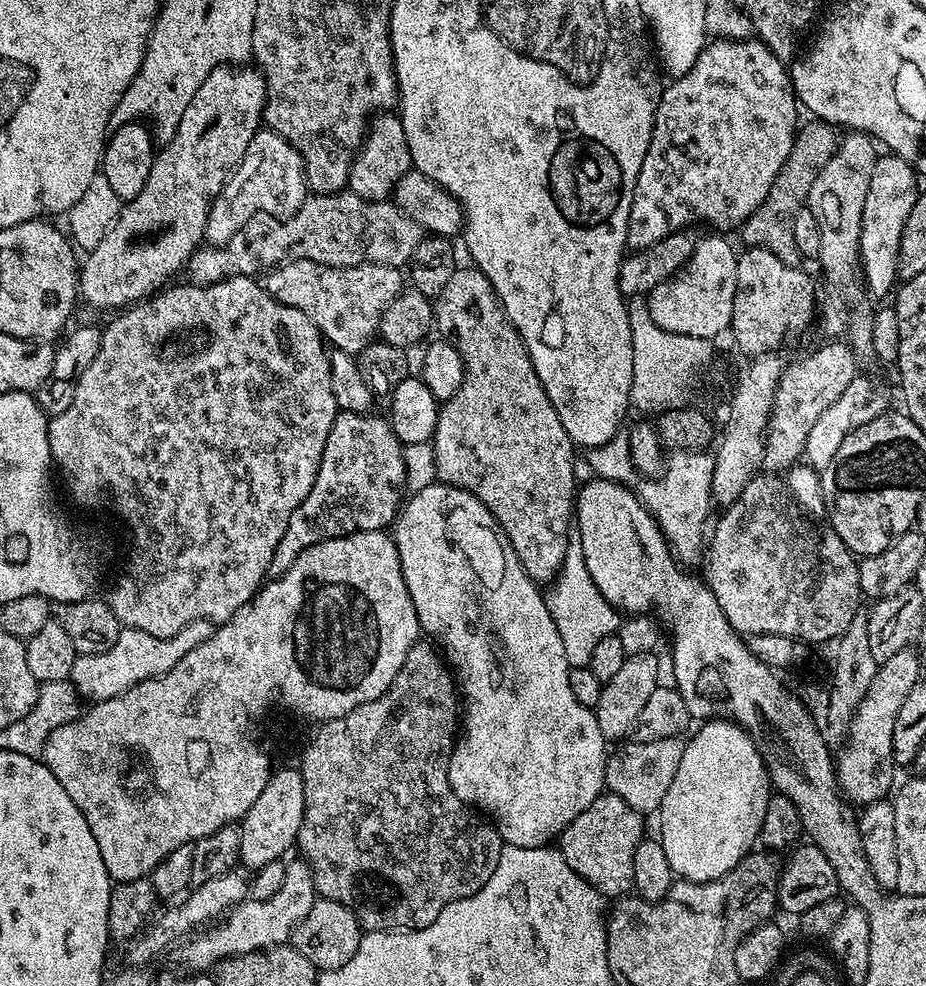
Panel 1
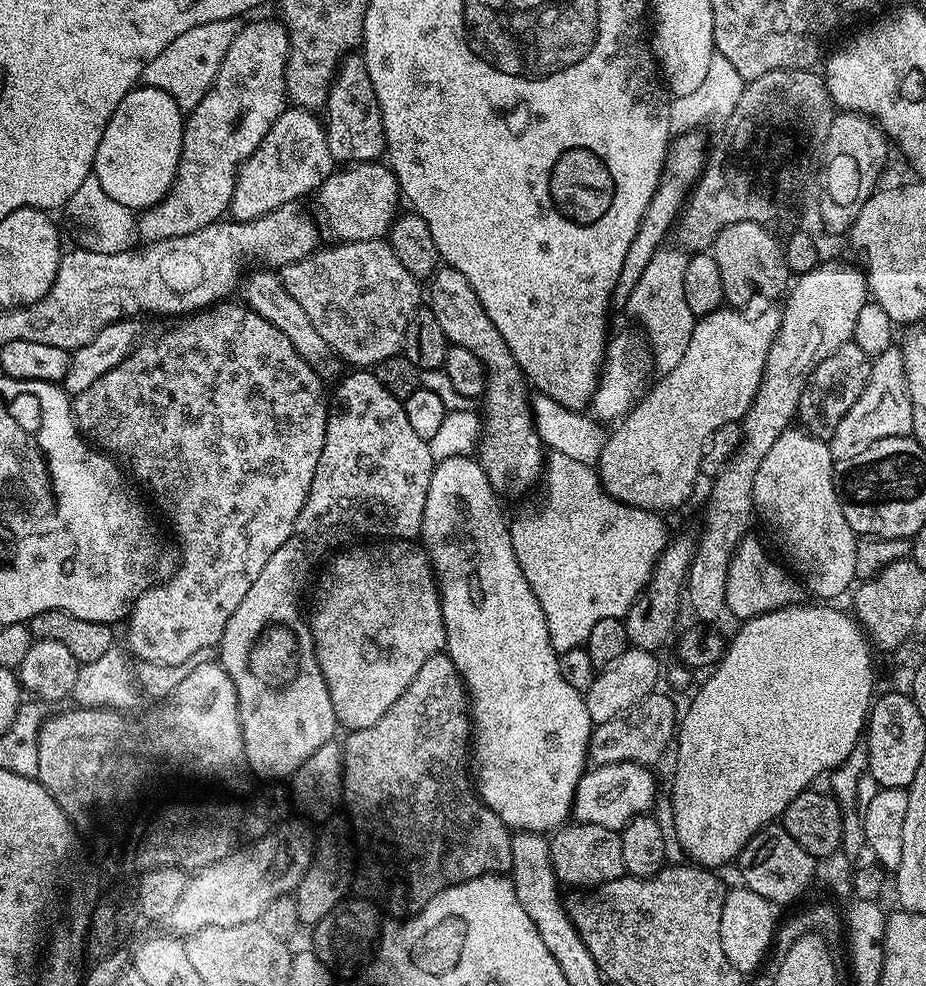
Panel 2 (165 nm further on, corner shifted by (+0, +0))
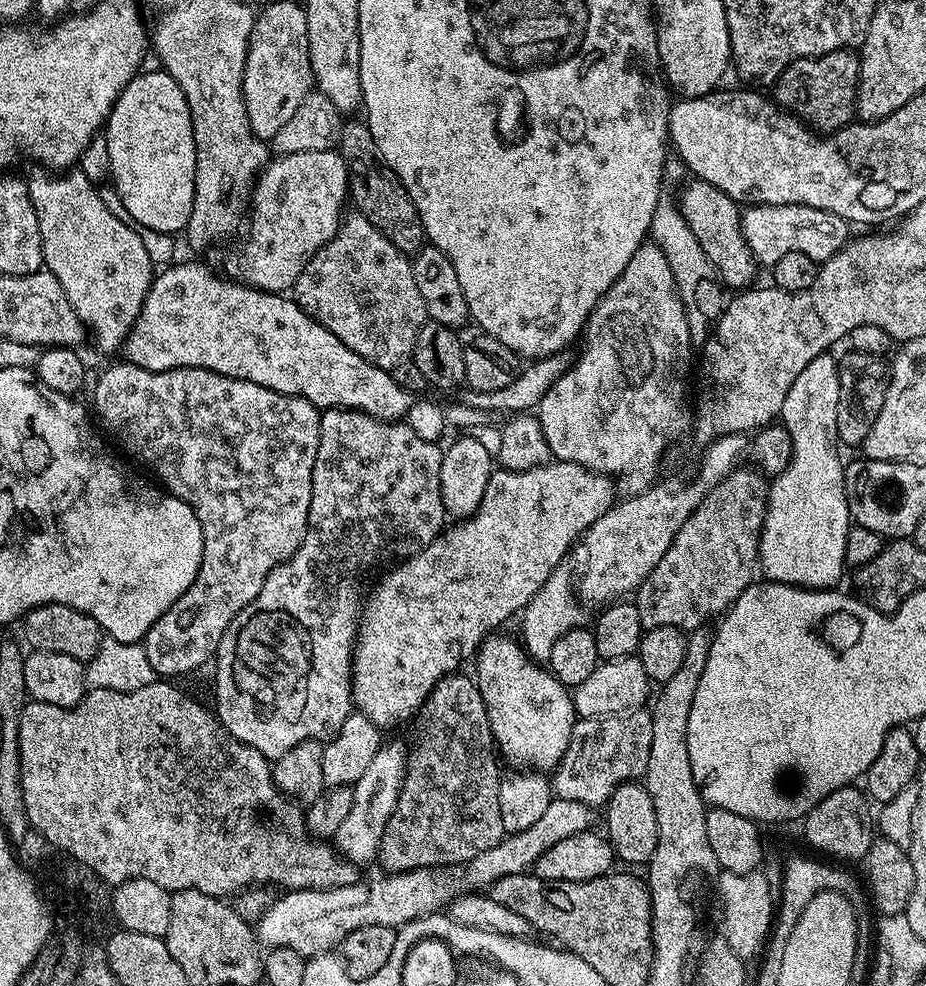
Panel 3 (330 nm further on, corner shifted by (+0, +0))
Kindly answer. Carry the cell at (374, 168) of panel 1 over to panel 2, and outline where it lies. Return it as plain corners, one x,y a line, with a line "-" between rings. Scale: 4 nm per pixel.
349,54
340,61
328,88
328,103
322,109
322,116
326,121
326,142
337,165
367,164
379,161
385,155
382,110
378,106
378,94
374,94
374,82
370,82
363,55

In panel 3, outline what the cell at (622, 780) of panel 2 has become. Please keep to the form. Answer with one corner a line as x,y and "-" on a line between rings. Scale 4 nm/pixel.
553,798
543,811
542,818
521,833
505,835
498,846
485,850
459,866
413,868
384,874
381,880
364,880
342,888
307,888
297,892
288,890
260,916
254,931
265,949
289,948
305,958
322,956
339,949
341,942
362,926
390,926
399,928
419,916
430,916
447,909
454,898
468,892
480,892
492,887
498,878
528,872
536,859
550,850
554,842
582,834
593,827
593,809
582,802

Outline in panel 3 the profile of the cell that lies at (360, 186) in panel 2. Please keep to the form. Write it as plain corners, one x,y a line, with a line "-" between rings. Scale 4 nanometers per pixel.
330,148
306,150
298,154
277,155
269,159
264,165
263,172
257,176
252,189
250,219
246,224
248,237
245,238
240,252
225,258
223,275
237,284
247,284
248,287
256,288
260,292
284,294
295,289
296,279
302,274
310,258
314,258
314,254
322,250
326,242
336,237
336,233
340,230
342,217
346,212
344,203
347,205
349,200
348,171
346,162
341,158
339,151

